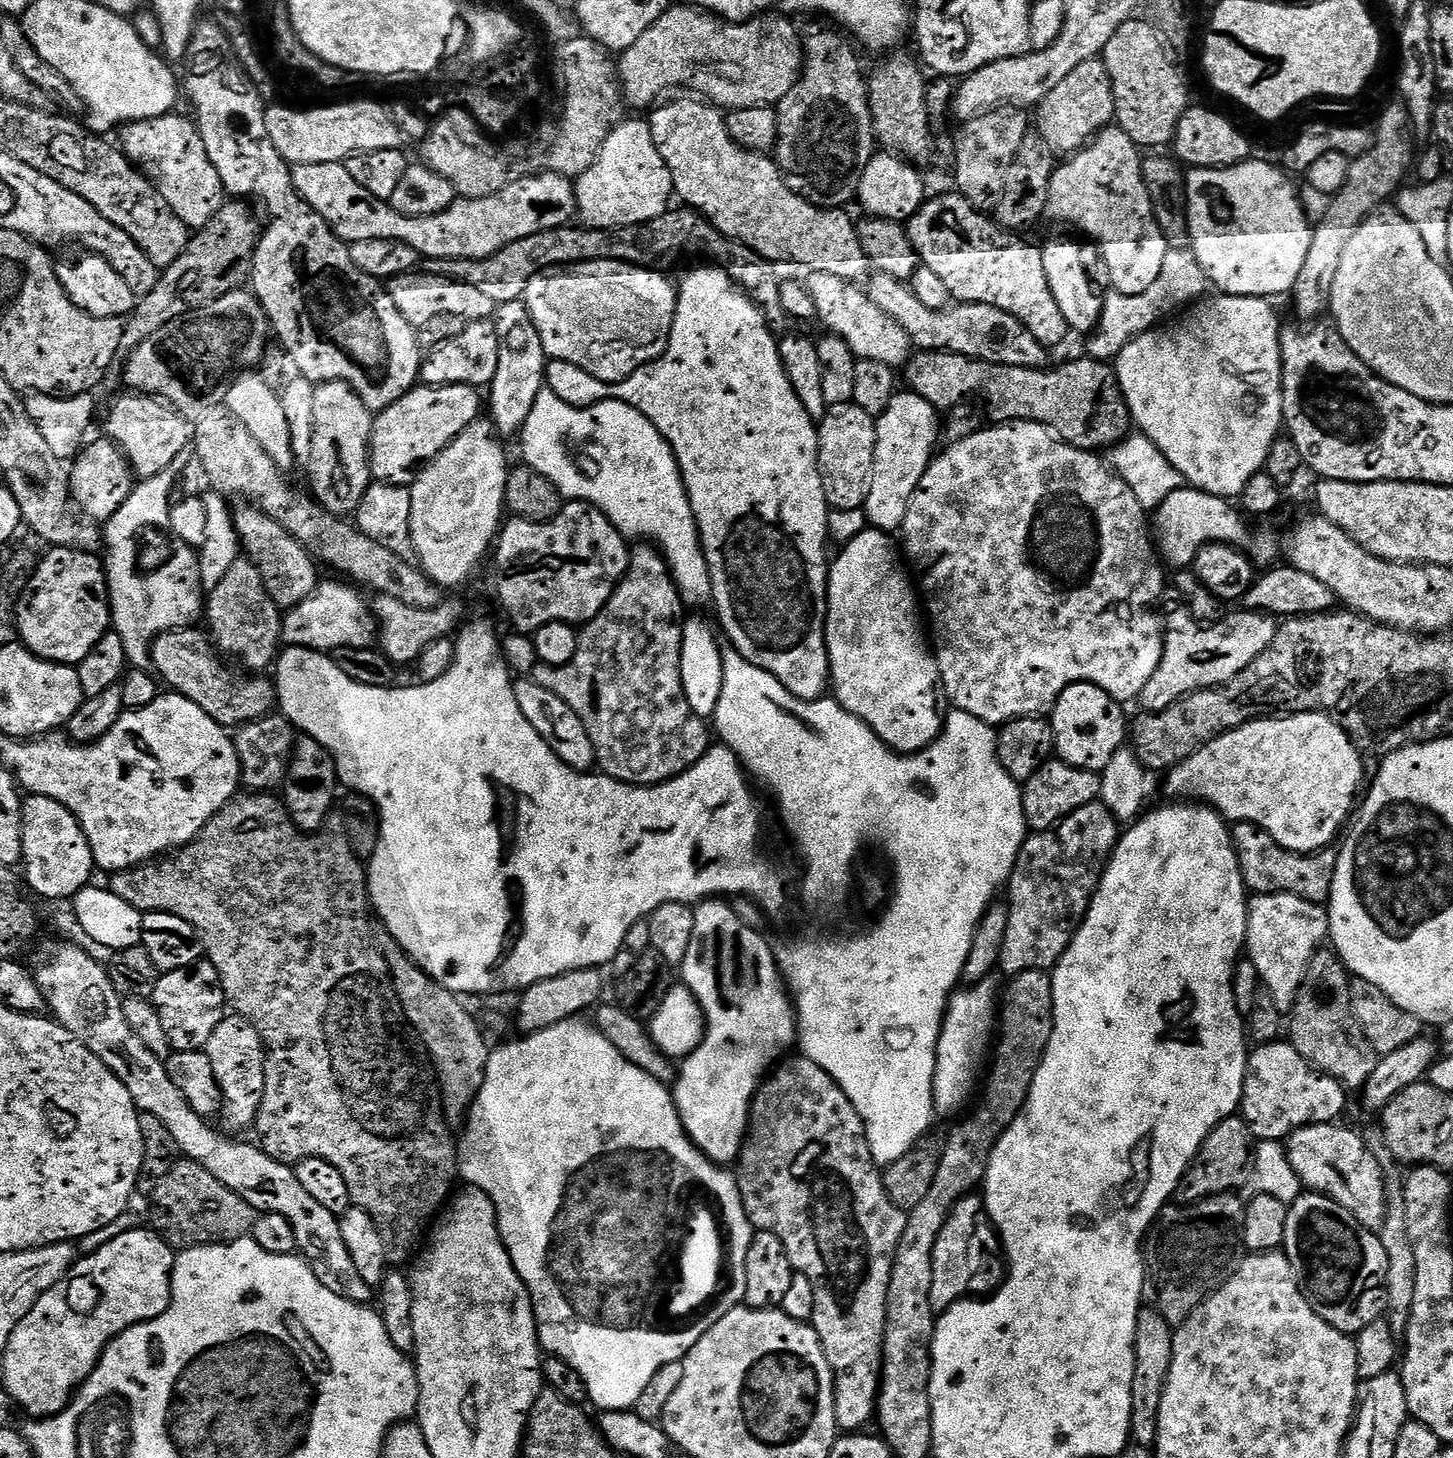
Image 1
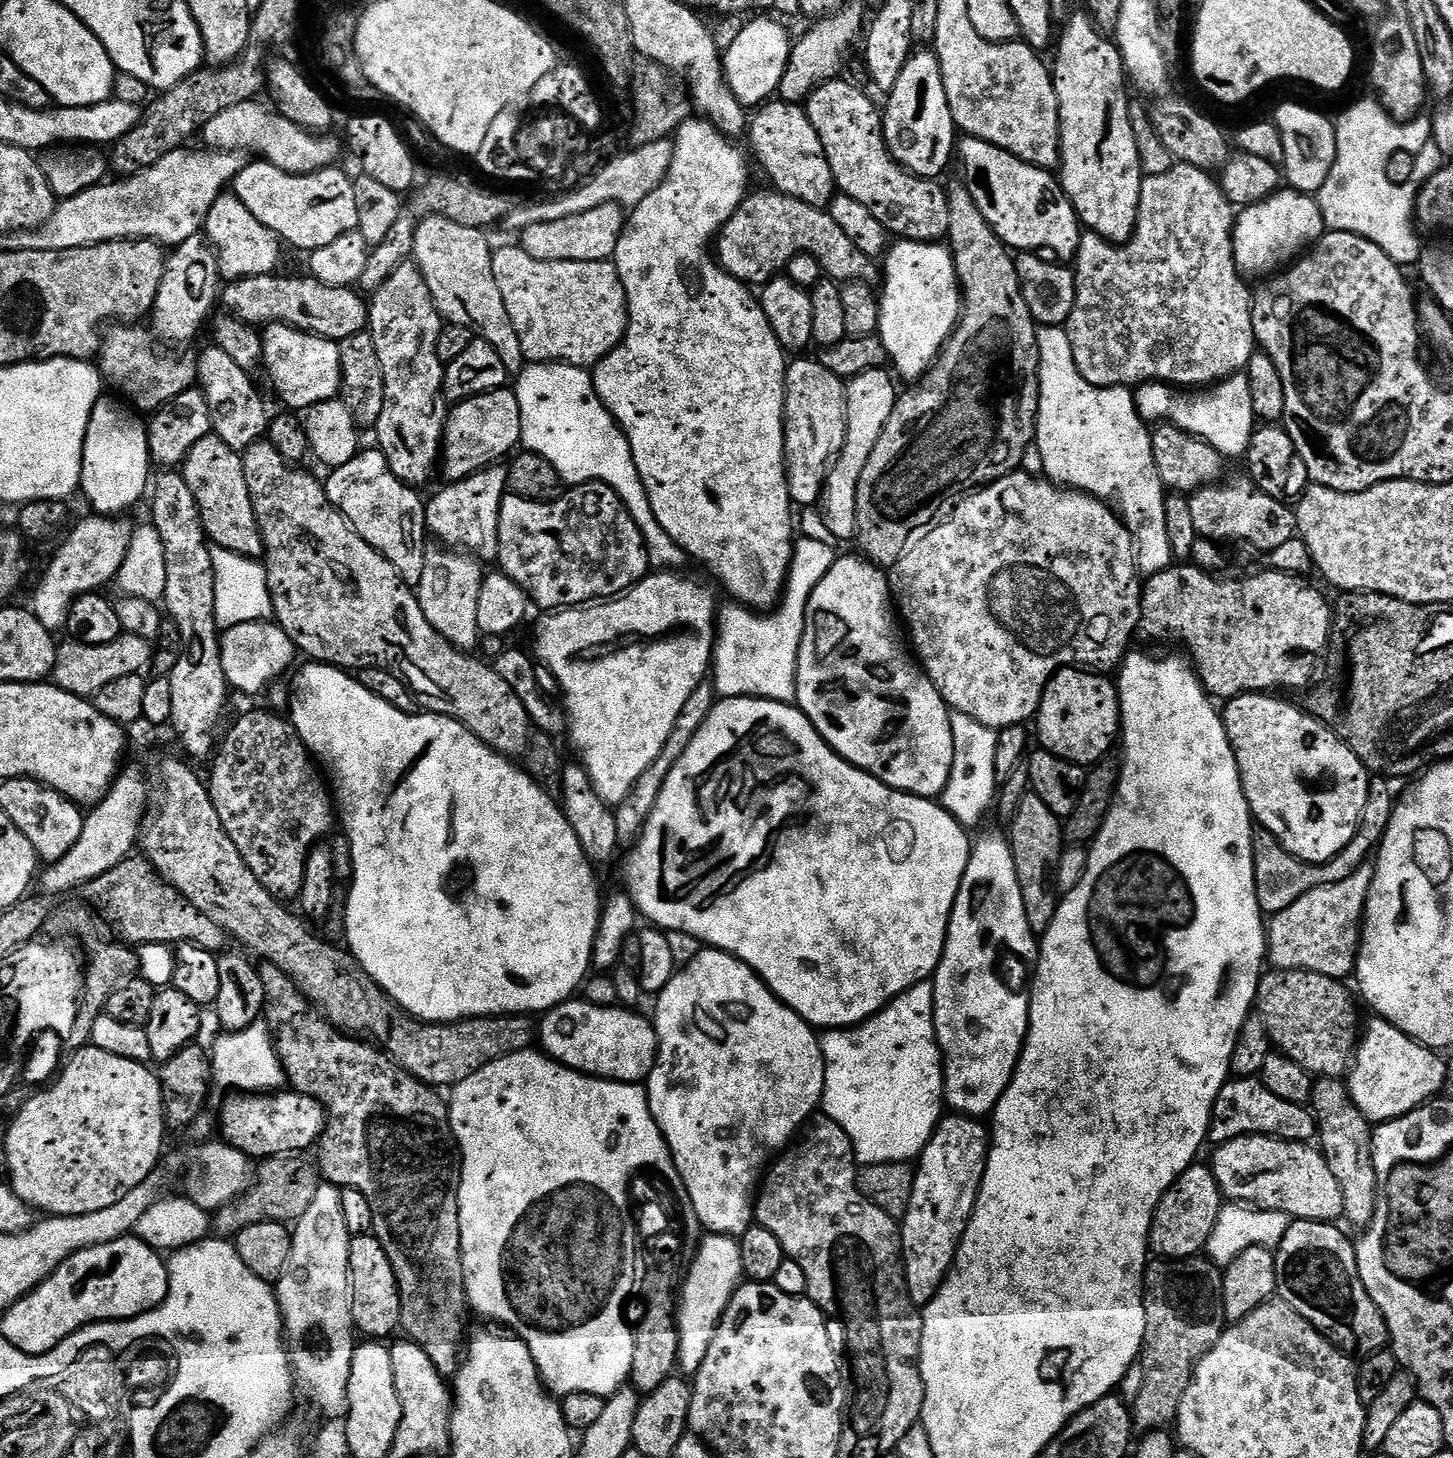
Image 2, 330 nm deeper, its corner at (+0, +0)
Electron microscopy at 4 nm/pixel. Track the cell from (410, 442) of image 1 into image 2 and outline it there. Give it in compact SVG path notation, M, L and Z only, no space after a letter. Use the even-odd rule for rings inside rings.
M505 386L471 396L451 405L448 419L444 422L442 441L442 472L444 480L465 480L470 474L483 468L499 465L500 460L511 457L522 440L522 414L518 398L511 387ZM517 444L517 448L516 448ZM516 448L516 449L515 449Z

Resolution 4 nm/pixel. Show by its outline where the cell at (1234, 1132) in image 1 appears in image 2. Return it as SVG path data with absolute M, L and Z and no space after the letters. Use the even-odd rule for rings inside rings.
M1203 1162L1190 1165L1158 1202L1148 1235L1149 1249L1166 1260L1185 1260L1188 1256L1201 1255L1208 1247L1221 1207L1220 1188L1212 1176L1211 1167Z

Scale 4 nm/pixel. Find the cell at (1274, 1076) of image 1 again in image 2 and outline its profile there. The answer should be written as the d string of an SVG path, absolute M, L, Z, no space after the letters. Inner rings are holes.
M1232 1078L1222 1086L1214 1102L1208 1140L1217 1145L1239 1136L1274 1136L1277 1140L1308 1142L1317 1132L1316 1117L1305 1105L1286 1102L1286 1098L1270 1094L1259 1078Z

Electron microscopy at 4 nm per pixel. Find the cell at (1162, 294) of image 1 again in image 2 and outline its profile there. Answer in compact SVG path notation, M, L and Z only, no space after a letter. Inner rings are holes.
M1173 163L1166 174L1144 176L1140 181L1140 201L1138 202L1138 218L1132 237L1124 244L1110 244L1096 232L1085 231L1080 237L1080 245L1074 257L1076 273L1076 301L1070 314L1066 331L1070 350L1074 354L1076 368L1090 382L1099 388L1118 388L1121 386L1139 386L1149 382L1163 382L1169 386L1211 386L1230 376L1243 373L1247 369L1253 352L1258 345L1252 321L1253 289L1247 288L1245 277L1240 275L1234 262L1234 246L1232 245L1232 229L1236 226L1237 213L1234 206L1220 189L1219 183L1212 180L1203 168L1195 168L1189 164Z

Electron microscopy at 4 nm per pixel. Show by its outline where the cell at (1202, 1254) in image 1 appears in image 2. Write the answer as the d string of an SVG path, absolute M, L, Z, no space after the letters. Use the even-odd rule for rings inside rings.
M1203 1255L1188 1256L1185 1260L1156 1258L1144 1269L1146 1334L1144 1345L1140 1347L1138 1361L1139 1368L1144 1372L1144 1381L1142 1390L1134 1398L1130 1408L1135 1427L1141 1433L1163 1429L1175 1421L1178 1406L1182 1402L1182 1394L1186 1394L1186 1386L1190 1386L1190 1378L1196 1369L1196 1363L1209 1352L1214 1342L1218 1342L1226 1327L1222 1302L1223 1289L1223 1271Z

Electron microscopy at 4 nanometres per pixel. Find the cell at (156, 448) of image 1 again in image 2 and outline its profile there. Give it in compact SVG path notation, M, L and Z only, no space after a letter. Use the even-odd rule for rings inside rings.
M201 234L186 238L186 242L175 245L164 261L162 282L150 313L150 320L156 323L155 335L161 341L169 340L172 344L184 344L194 339L203 330L212 306L215 302L217 304L221 288L220 262L207 236Z

